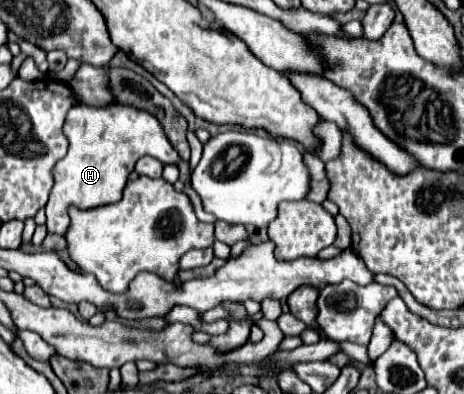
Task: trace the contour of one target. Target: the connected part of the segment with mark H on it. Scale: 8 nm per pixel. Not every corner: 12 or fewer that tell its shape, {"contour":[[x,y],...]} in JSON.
{"contour":[[81,104],[63,130],[45,206],[47,232],[65,236],[69,206],[119,202],[143,156],[189,164],[157,118],[131,106]]}

